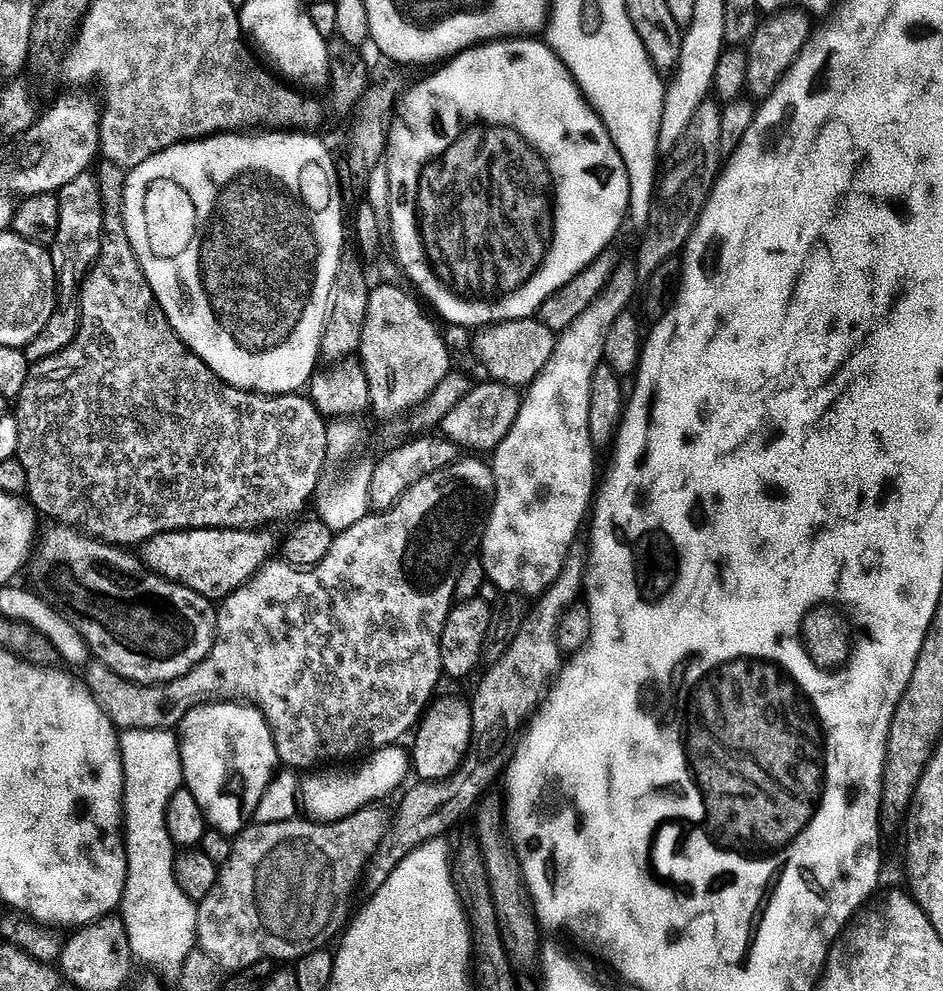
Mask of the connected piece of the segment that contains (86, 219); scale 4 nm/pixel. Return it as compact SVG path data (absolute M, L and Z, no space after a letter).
M91 171L84 172L74 182L61 188L60 221L56 242L51 249L52 264L58 273L58 303L56 313L38 338L34 338L22 349L29 365L42 362L62 350L66 350L74 342L76 330L80 326L80 301L78 293L81 283L88 271L96 262L96 253L100 250L100 238L104 233L104 206L99 181Z

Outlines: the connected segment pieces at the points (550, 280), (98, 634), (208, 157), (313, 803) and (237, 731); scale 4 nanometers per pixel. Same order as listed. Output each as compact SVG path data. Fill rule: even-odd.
M509 38L509 39L507 39L507 40L502 40L502 41L499 41L499 42L489 42L489 43L487 43L487 44L482 44L482 45L479 45L479 46L477 46L477 47L475 47L475 48L469 48L469 49L468 49L468 51L466 51L466 52L462 52L462 53L460 53L460 55L459 55L459 56L457 56L457 57L455 57L455 58L453 58L453 59L451 59L451 60L449 60L449 61L447 61L447 63L445 63L445 64L444 64L444 65L443 65L443 66L440 66L440 67L437 67L437 68L436 68L436 69L435 69L435 71L433 71L433 72L436 72L436 71L437 71L437 72L436 72L436 73L434 73L434 74L433 74L433 76L428 76L428 77L426 77L426 78L425 78L425 80L424 80L424 81L422 81L422 82L421 82L421 84L416 84L416 85L414 85L414 86L413 86L413 88L412 88L412 89L411 89L411 87L409 87L409 88L408 88L408 89L407 89L407 91L405 91L405 92L404 92L404 93L403 93L403 95L401 95L401 96L400 96L400 97L399 97L399 100L398 100L398 103L397 103L397 104L396 104L396 105L395 105L395 108L394 108L394 115L393 115L393 116L392 116L392 117L391 117L391 120L390 120L390 127L389 127L389 128L388 128L388 129L387 129L387 153L386 153L386 170L387 170L387 166L388 166L388 216L387 216L387 212L386 212L386 220L387 220L387 223L388 223L388 220L389 220L389 222L390 222L390 223L392 223L392 240L393 240L393 244L392 244L392 248L393 248L393 250L394 250L394 251L396 251L396 260L397 260L397 262L398 262L398 263L400 263L400 268L401 268L401 270L402 270L402 271L404 271L404 272L405 272L405 274L406 274L406 275L408 275L408 280L409 280L409 282L410 282L410 283L412 283L412 284L413 284L413 286L414 286L414 287L416 287L416 288L417 288L417 290L418 290L418 291L420 291L420 292L421 292L421 294L422 294L422 295L424 295L424 296L425 296L425 298L426 298L426 299L428 299L428 300L429 300L429 302L430 302L430 303L432 303L432 308L433 308L433 310L434 310L434 311L436 311L436 312L437 312L437 314L438 314L438 315L440 315L440 316L441 316L441 318L442 318L442 319L444 319L444 320L445 320L445 322L446 322L446 323L448 323L448 324L457 324L457 326L458 326L458 327L460 327L460 328L472 328L472 329L471 329L471 330L479 330L479 329L482 329L482 328L487 328L487 327L488 327L488 325L489 325L489 324L500 324L500 323L501 323L501 322L503 322L503 320L527 320L527 319L529 319L529 318L532 318L532 317L535 317L535 316L536 316L536 315L537 315L537 313L539 313L539 311L540 311L540 308L541 308L541 307L542 307L542 305L543 305L543 304L544 304L544 303L545 303L545 302L546 302L546 298L550 298L550 297L551 297L551 296L553 296L553 295L554 295L554 294L555 294L555 292L557 292L557 291L558 291L558 290L562 290L562 286L566 286L566 285L567 285L567 284L569 284L569 282L571 282L571 281L572 281L572 280L573 280L573 279L574 279L574 277L575 277L575 276L576 276L576 275L577 275L577 274L578 274L578 273L580 273L580 272L581 272L581 271L582 271L582 270L586 270L586 269L587 269L587 268L588 268L588 267L590 267L590 265L592 265L592 263L594 263L594 262L595 262L595 261L596 261L596 259L597 259L597 258L599 258L599 256L601 256L601 255L602 255L602 253L603 253L603 252L606 252L606 251L609 251L609 249L611 249L611 248L612 248L612 247L613 247L613 245L612 245L612 239L614 239L614 238L615 238L615 236L616 236L616 235L618 235L618 234L619 234L619 232L620 232L620 227L622 227L622 226L623 226L623 224L624 224L624 227L625 227L625 224L626 224L626 217L627 217L627 214L628 214L628 199L629 199L629 198L630 198L630 182L629 182L629 181L628 181L628 175L627 175L627 174L626 174L626 166L625 166L625 165L624 165L624 163L623 163L623 162L622 162L622 158L621 158L621 157L620 157L620 155L619 155L619 154L618 154L618 150L617 150L617 149L616 149L616 147L615 147L615 146L614 146L614 142L613 142L613 141L612 141L612 139L611 139L611 138L610 138L610 134L609 134L609 133L608 133L608 131L607 131L607 130L606 130L606 126L605 126L605 125L604 125L604 124L603 124L603 123L602 123L602 121L600 121L600 116L599 116L599 115L598 115L598 114L597 114L597 112L596 112L596 110L595 110L595 108L593 108L593 107L592 107L592 105L591 105L591 104L589 104L589 102L588 102L588 99L586 99L586 98L585 98L585 96L584 96L584 94L583 94L583 92L581 92L581 90L580 90L580 87L579 87L579 86L577 86L577 85L576 85L576 80L575 80L575 78L574 78L574 77L572 77L572 75L570 75L570 73L569 73L569 72L568 72L568 67L567 67L567 66L566 66L566 65L564 65L564 64L563 64L563 63L562 63L562 62L561 62L561 60L559 60L559 59L558 59L558 58L557 58L557 56L556 56L556 53L555 53L555 52L553 52L553 51L552 51L552 49L551 49L551 48L549 48L549 47L548 47L548 45L547 45L547 43L544 43L544 42L541 42L541 41L540 41L540 44L539 44L539 42L538 42L538 41L539 41L539 39L536 39L536 38ZM460 128L472 128L472 132L462 132L462 134L468 134L468 136L464 136L464 138L462 138L462 140L456 140L456 132L460 132ZM452 140L456 140L456 144L458 144L458 158L462 158L462 168L456 168L456 170L462 170L462 172L456 172L456 178L448 178L448 180L446 180L446 168L444 168L444 166L442 166L442 172L440 172L440 168L438 168L438 164L436 164L436 162L432 162L432 164L430 164L430 160L432 160L432 158L436 158L436 156L438 156L438 152L444 152L444 148L448 148L448 144L452 144Z
M52 526L48 533L39 537L30 557L32 584L37 596L40 596L56 611L63 614L66 622L82 634L89 653L99 663L110 666L114 674L136 684L169 684L179 676L185 676L191 665L199 664L202 648L196 641L196 632L192 628L179 628L176 624L167 624L160 616L208 616L214 612L213 601L202 594L190 590L181 584L163 580L147 570L141 572L119 572L116 568L128 568L132 564L131 551L120 546L94 540L82 532L67 526Z
M268 130L263 134L221 134L176 144L154 154L127 173L122 193L122 211L130 246L141 270L154 290L154 298L166 314L170 326L195 356L202 358L218 378L243 392L265 396L290 396L309 387L309 380L322 360L323 330L329 308L331 288L340 272L344 256L344 200L336 185L336 168L328 148L316 134L299 134L291 130Z
M400 746L377 748L363 761L365 764L353 772L320 770L315 774L305 775L308 777L302 780L303 811L305 808L313 821L337 821L343 819L346 814L375 805L375 800L386 799L407 776L410 776L410 756L402 749Z
M205 702L184 715L184 723L178 728L178 739L184 784L196 799L205 821L226 837L239 836L249 827L250 818L255 817L259 800L278 768L276 743L264 716L254 706L245 706L240 702Z

